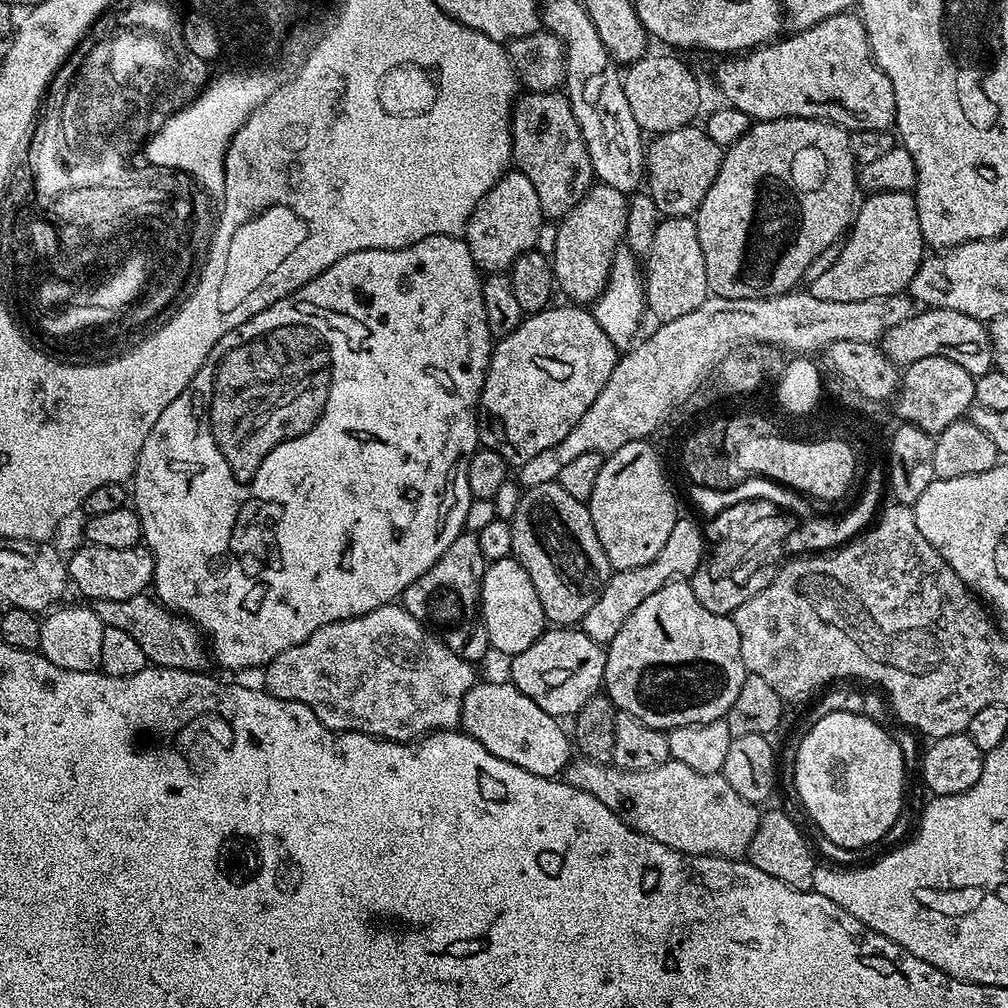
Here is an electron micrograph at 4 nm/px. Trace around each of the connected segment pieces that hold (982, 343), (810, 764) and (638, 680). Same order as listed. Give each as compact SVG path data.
M925 307L920 311L907 316L901 324L884 333L882 349L892 363L907 366L922 362L922 358L950 358L950 362L958 362L958 366L974 377L993 371L992 337L981 321L958 310Z
M835 712L826 714L826 718L812 720L810 724L812 729L801 738L800 745L796 748L796 765L792 768L793 774L796 775L796 796L804 803L809 821L818 828L820 834L825 835L838 846L851 850L859 850L858 848L864 848L867 844L878 843L895 826L896 819L904 808L904 752L874 721L867 720L866 717L867 715L858 712Z
M673 580L672 583L662 586L662 590L656 591L655 594L650 594L650 598L646 598L646 602L642 602L642 606L638 606L638 610L634 610L634 614L630 614L630 618L626 618L626 626L622 626L622 630L618 630L618 634L614 634L614 638L606 646L602 688L608 699L612 701L619 711L629 712L635 720L641 720L646 726L651 728L667 730L678 726L705 724L706 722L725 719L730 706L734 706L734 698L738 698L738 690L742 690L742 682L745 675L746 669L742 662L742 650L740 649L738 626L735 619L732 616L719 616L706 610L694 596L694 590L691 589L688 582Z

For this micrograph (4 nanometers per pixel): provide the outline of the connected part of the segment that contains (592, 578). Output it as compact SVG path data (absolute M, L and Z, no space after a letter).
M555 482L543 484L542 486L534 486L533 488L527 489L527 491L521 495L510 523L512 533L514 534L512 556L520 563L522 570L526 570L526 574L530 574L530 582L534 582L534 590L538 590L538 602L542 602L545 621L552 626L579 625L584 619L586 610L590 610L590 606L594 606L594 602L598 602L598 594L602 594L606 582L611 578L614 571L612 563L606 558L606 550L602 550L602 542L598 542L598 534L594 530L594 522L590 518L590 510L588 509L587 503L578 498L573 498L570 494L566 494L566 490L562 490L562 486Z

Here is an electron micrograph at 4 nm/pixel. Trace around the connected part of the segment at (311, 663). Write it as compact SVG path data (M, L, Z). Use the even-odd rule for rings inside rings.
M393 602L383 604L378 610L370 610L366 614L355 616L349 620L330 622L326 626L314 630L314 634L310 634L310 638L306 638L306 642L290 646L290 650L278 654L267 664L266 671L263 673L263 675L265 674L263 687L269 696L302 702L306 706L310 706L310 710L314 710L318 722L322 722L322 726L335 732L365 732L368 736L378 736L386 740L412 742L421 734L452 730L460 724L462 702L466 698L466 694L472 689L472 685L478 680L478 676L472 673L472 668L473 665L469 661L463 660L458 654L454 654L441 640L437 640L424 625L417 622L403 606Z

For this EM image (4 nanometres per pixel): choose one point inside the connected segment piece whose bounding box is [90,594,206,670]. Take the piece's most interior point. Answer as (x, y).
(169, 640)

